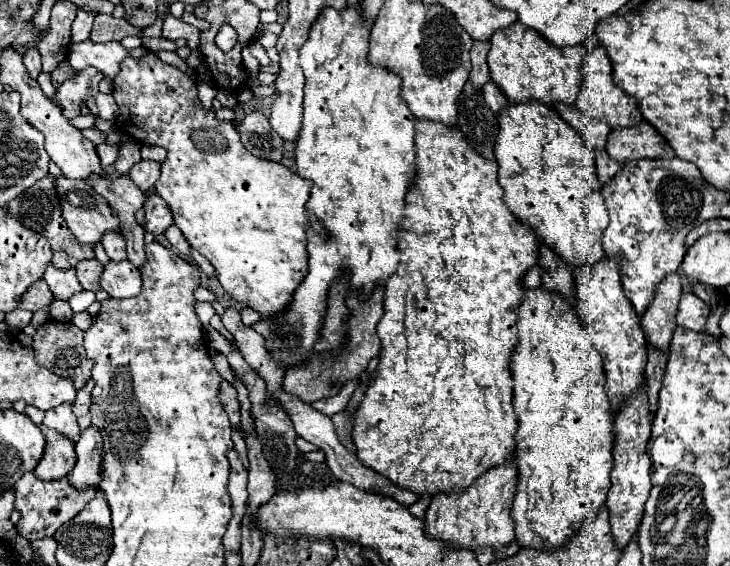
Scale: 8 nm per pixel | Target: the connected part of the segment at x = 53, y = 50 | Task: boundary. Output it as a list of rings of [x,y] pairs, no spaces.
[[[58,1],[52,9],[50,29],[38,41],[42,55],[42,71],[52,73],[60,61],[66,59],[70,49],[70,25],[76,19],[76,5],[72,1]]]

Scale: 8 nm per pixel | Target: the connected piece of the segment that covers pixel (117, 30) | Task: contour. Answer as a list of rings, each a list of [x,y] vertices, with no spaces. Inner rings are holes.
[[[96,15],[90,41],[106,43],[106,41],[122,41],[128,35],[140,35],[140,29],[132,27],[126,19],[116,19],[112,15]]]

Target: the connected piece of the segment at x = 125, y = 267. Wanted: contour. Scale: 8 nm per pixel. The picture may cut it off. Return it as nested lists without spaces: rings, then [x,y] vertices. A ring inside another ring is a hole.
[[[124,261],[124,263],[108,263],[102,271],[102,289],[110,295],[110,297],[136,297],[142,289],[142,277],[140,271],[136,267],[132,267],[132,263]]]

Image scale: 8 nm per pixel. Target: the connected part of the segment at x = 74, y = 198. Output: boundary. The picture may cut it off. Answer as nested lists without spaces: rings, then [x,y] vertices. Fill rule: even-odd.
[[[60,177],[56,181],[56,189],[62,201],[62,215],[64,221],[68,223],[70,231],[76,235],[76,239],[80,239],[80,243],[100,243],[102,235],[106,231],[120,231],[120,219],[118,215],[112,211],[112,207],[108,205],[108,201],[98,195],[88,183],[78,181],[78,179],[66,179]]]

